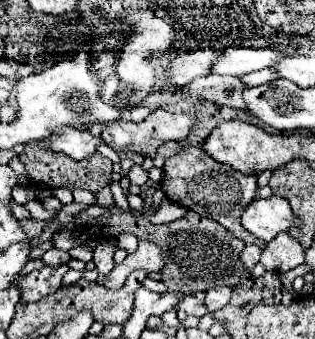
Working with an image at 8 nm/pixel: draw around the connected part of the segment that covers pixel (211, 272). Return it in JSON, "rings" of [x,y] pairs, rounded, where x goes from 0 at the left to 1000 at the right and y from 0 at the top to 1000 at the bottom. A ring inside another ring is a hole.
{"rings":[[[368,602],[349,608],[349,619],[311,643],[292,643],[273,667],[254,667],[254,690],[279,690],[292,708],[349,708],[394,684],[419,684],[425,696],[451,708],[476,708],[508,726],[521,791],[508,796],[514,832],[546,861],[578,867],[616,867],[616,861],[654,861],[679,844],[743,844],[794,814],[781,785],[762,773],[762,743],[781,726],[768,708],[743,702],[711,667],[692,655],[629,637],[616,619],[597,619],[590,637],[533,655],[533,661],[483,661],[463,643],[432,643],[413,631],[413,619],[387,619]]]}

